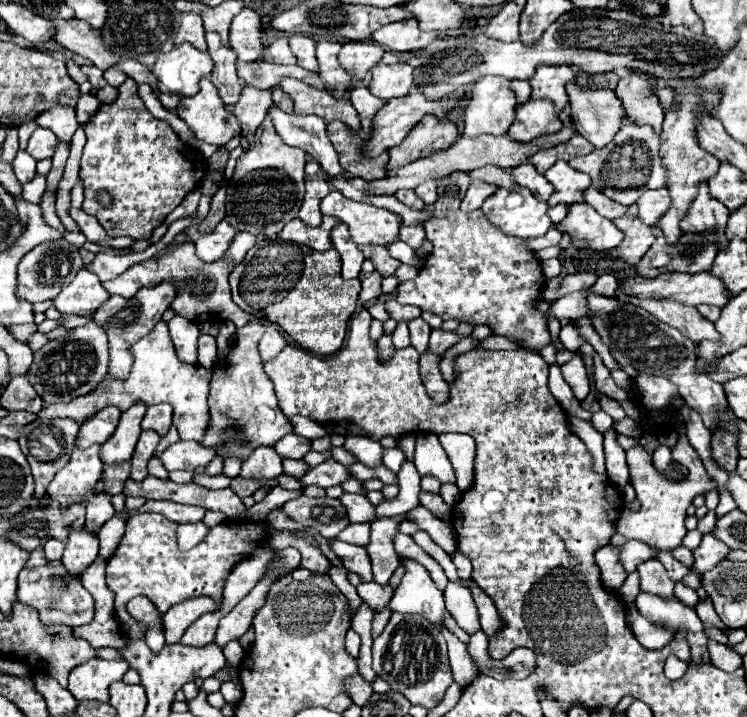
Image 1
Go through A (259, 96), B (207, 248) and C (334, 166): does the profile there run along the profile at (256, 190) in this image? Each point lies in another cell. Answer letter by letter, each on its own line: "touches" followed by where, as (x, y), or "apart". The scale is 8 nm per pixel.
A: touches (256, 129)
B: touches (231, 224)
C: touches (281, 137)

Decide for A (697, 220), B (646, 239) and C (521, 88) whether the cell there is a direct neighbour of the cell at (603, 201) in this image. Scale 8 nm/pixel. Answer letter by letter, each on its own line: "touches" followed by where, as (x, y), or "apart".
A: apart
B: touches (621, 215)
C: apart

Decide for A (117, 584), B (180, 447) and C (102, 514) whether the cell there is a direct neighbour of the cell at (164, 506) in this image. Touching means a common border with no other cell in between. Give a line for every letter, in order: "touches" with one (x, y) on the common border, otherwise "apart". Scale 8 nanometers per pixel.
A: touches (157, 513)
B: apart
C: apart

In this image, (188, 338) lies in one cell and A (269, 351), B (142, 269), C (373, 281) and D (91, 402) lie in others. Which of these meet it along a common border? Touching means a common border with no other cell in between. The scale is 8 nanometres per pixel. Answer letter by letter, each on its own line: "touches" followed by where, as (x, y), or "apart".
A: apart
B: touches (187, 319)
C: apart
D: touches (174, 347)

